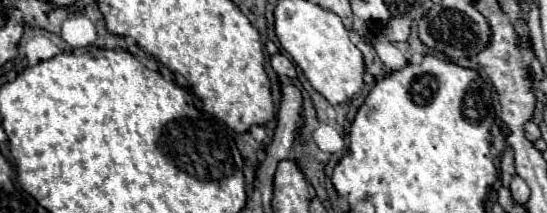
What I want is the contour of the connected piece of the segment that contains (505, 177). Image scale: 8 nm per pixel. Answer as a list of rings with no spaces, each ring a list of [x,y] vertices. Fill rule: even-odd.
[[[504,150],[502,154],[502,166],[500,166],[500,172],[502,172],[502,184],[508,188],[510,186],[510,180],[516,176],[516,170],[514,170],[514,162],[512,162],[512,150]]]

